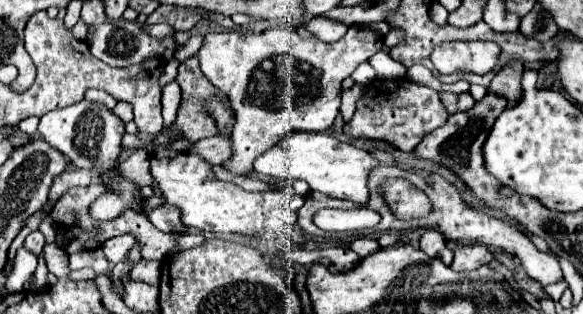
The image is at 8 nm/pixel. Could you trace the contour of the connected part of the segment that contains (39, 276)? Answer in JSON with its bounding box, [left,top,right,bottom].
[29,253,49,291]

